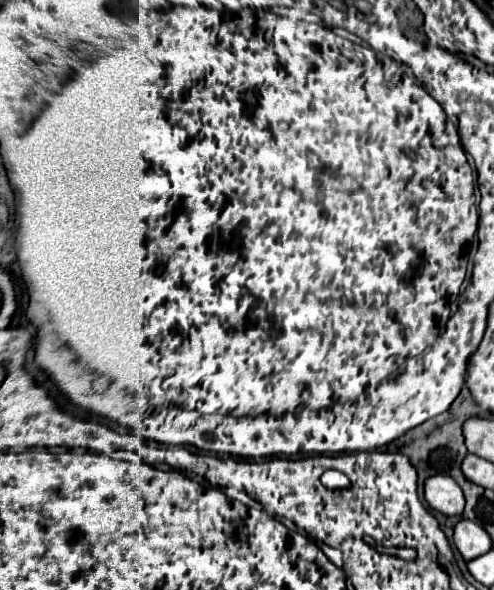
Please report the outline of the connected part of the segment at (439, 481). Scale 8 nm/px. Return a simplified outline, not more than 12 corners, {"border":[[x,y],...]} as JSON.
{"border":[[447,474],[427,478],[423,492],[447,516],[465,508],[461,488]]}

